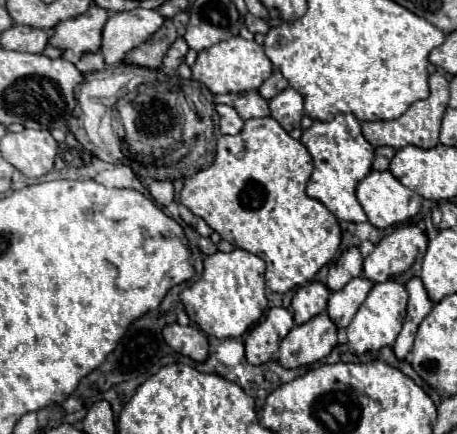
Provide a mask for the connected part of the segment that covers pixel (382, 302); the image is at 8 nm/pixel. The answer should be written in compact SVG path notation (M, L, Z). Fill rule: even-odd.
M385 280L385 282L377 282L367 300L361 304L361 308L357 310L357 314L353 316L351 324L347 326L347 346L353 354L365 354L371 350L381 350L383 346L391 346L397 338L397 334L401 332L401 324L405 318L405 310L407 310L407 290L403 284L399 284L397 280Z

